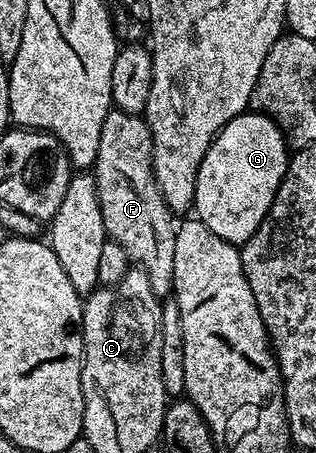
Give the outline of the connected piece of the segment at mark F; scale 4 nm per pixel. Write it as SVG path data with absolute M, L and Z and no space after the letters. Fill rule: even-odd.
M115 108L108 111L106 120L102 120L102 137L98 140L94 173L105 235L111 241L117 242L122 252L126 252L129 263L146 272L146 276L150 278L150 288L154 288L160 299L169 297L173 293L174 240L177 223L172 211L164 203L160 186L156 182L156 174L152 171L152 133L141 115L122 112Z

